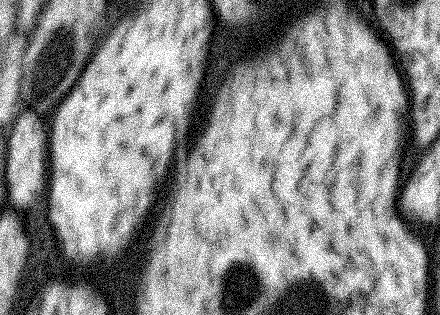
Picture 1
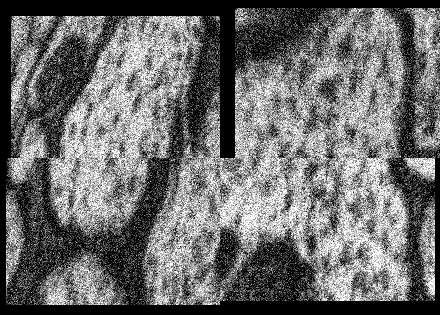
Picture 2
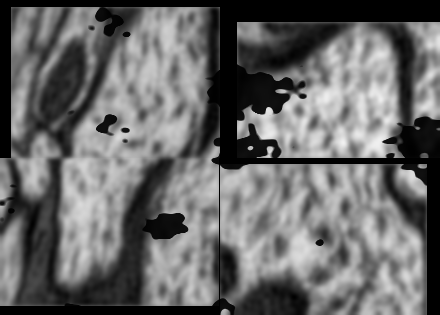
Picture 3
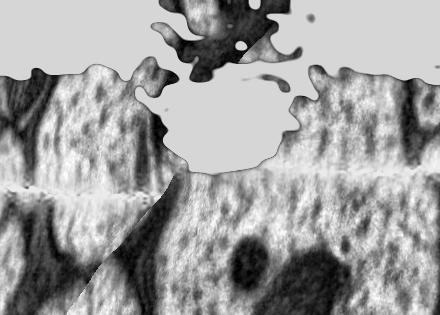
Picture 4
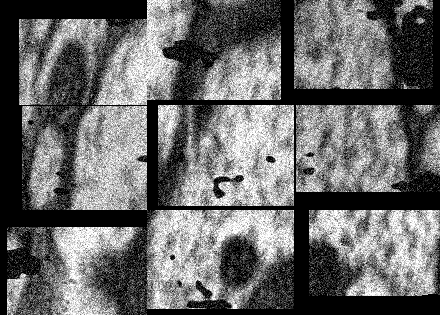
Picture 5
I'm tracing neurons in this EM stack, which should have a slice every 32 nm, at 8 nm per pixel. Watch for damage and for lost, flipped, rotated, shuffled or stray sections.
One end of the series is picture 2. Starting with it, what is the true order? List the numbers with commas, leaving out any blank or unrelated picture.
2, 4, 5, 1, 3

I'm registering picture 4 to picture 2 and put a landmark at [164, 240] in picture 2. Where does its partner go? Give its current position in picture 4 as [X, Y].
[175, 239]

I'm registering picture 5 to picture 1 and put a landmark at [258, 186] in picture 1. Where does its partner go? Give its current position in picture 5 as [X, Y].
[286, 169]

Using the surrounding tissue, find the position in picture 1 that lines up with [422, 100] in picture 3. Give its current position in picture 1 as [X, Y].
[424, 82]

